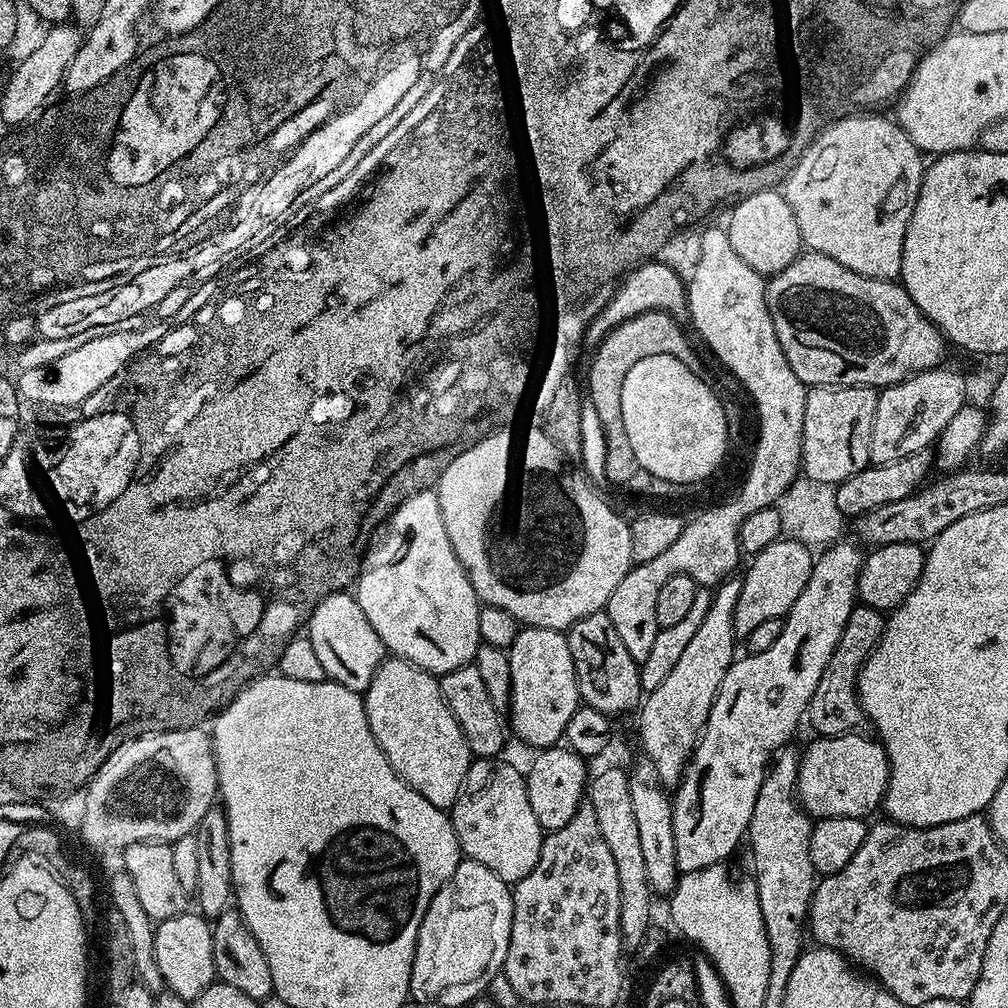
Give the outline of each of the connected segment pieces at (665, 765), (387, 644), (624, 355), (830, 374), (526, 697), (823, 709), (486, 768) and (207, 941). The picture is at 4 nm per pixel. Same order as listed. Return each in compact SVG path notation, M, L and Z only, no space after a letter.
M736 578L715 585L710 610L706 618L702 618L702 626L698 626L694 639L686 645L686 651L679 656L674 670L666 674L666 682L662 682L658 690L647 693L639 705L642 756L655 766L665 789L675 789L684 776L684 769L692 759L692 751L714 706L718 686L722 686L722 678L726 678L726 670L732 665L732 647L738 643L734 610L738 606L740 586L741 581Z
M424 495L409 500L393 520L391 535L372 554L374 563L370 570L366 570L360 595L355 598L370 626L374 626L378 638L382 638L385 649L393 657L407 660L415 668L433 674L453 672L473 663L482 643L478 634L478 614L482 602L476 597L474 586L460 565L454 546L445 540L433 497Z
M647 312L616 327L595 349L594 360L588 370L586 392L597 409L604 434L607 434L608 428L612 428L612 436L616 436L616 440L620 440L620 428L616 428L616 424L612 424L612 392L616 392L616 380L620 380L621 383L625 382L626 374L630 372L635 362L657 354L670 354L682 362L696 377L707 377L708 372L701 358L688 342L679 324L681 323L675 317L664 312Z
M808 250L797 256L786 270L767 281L767 297L778 342L794 374L806 386L863 386L883 390L916 372L939 368L945 363L944 333L913 302L903 283L854 274L854 270L846 270L842 262L834 262L826 254Z
M524 626L507 653L512 683L511 735L513 732L522 743L529 744L532 750L559 745L564 738L566 722L574 718L574 710L582 704L567 635L558 628Z
M857 603L852 609L846 630L822 674L822 682L818 682L818 690L814 690L814 698L808 704L806 720L812 723L817 737L846 736L855 733L860 723L865 723L866 717L860 705L860 695L856 693L856 683L862 666L868 661L868 655L876 649L885 625L885 613L879 608Z
M476 758L468 767L466 778L458 790L458 798L450 809L452 828L456 831L456 841L460 844L461 853L474 862L482 862L498 878L502 878L510 886L515 886L538 862L540 843L544 841L538 818L534 818L534 810L530 810L528 797L528 781L525 773L520 772L512 764L507 764L504 758Z
M189 910L155 925L154 958L162 970L165 989L189 1002L198 998L216 980L214 970L214 938L212 924L205 917Z

